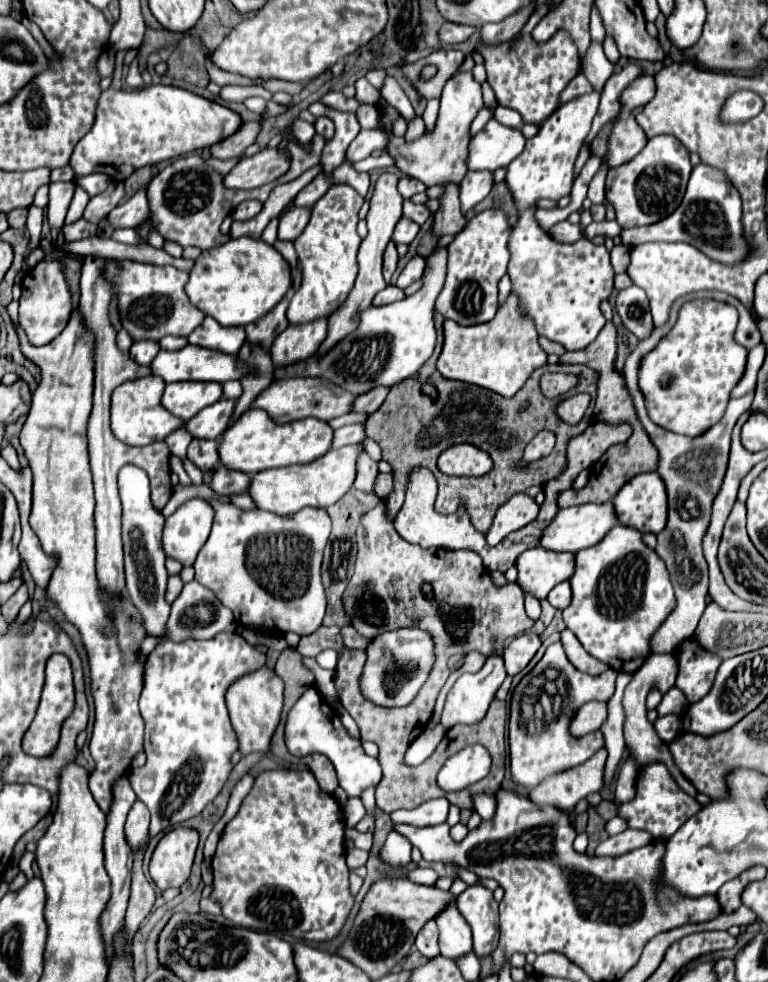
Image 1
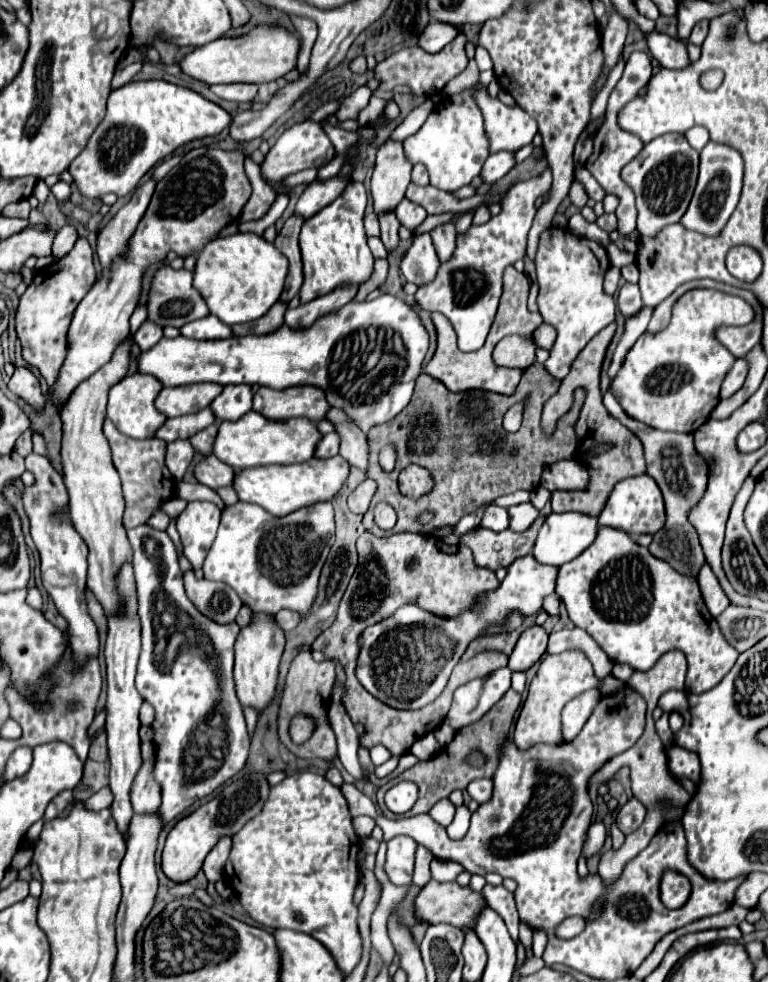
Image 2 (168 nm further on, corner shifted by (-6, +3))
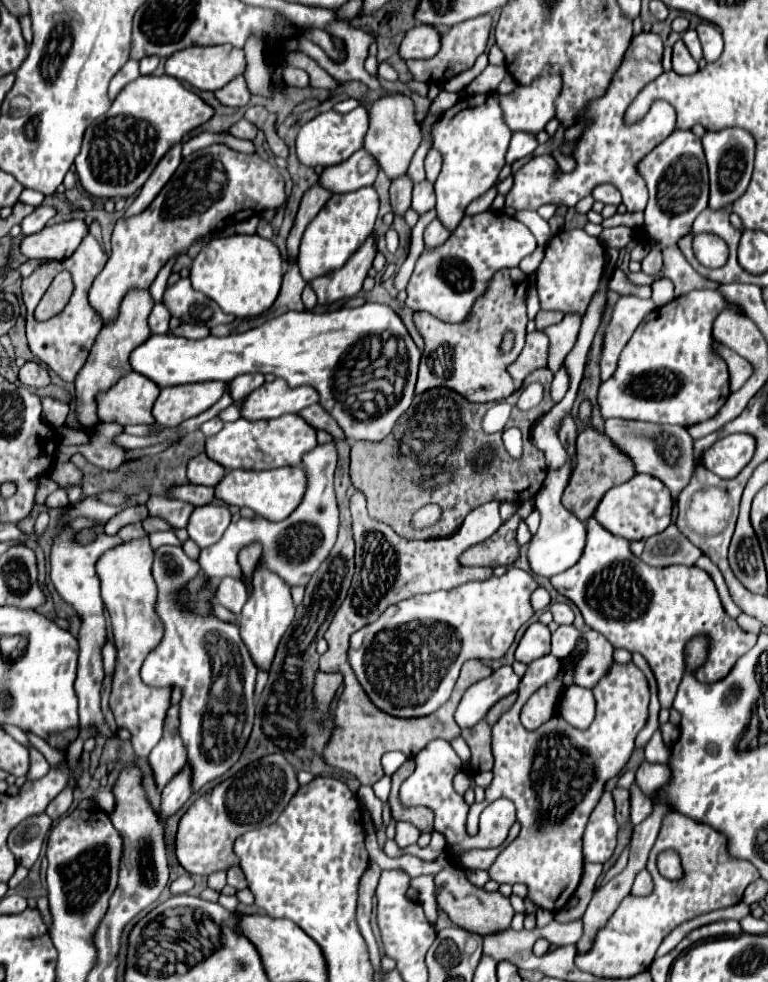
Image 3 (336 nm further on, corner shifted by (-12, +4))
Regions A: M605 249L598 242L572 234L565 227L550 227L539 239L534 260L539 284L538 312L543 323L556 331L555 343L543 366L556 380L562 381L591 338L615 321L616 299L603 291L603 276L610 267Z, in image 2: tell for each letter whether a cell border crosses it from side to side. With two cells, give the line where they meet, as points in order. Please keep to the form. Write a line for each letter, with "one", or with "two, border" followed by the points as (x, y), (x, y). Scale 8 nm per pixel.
A: one

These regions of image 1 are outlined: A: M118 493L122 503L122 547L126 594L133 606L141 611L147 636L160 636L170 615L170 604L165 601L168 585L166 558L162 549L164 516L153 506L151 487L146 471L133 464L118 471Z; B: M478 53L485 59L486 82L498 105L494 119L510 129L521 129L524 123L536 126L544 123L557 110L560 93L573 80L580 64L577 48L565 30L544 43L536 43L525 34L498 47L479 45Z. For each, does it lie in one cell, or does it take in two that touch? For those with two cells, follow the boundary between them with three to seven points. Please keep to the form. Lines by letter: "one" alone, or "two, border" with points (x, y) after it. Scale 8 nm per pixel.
A: one
B: two, border (498, 106), (516, 110), (524, 122)

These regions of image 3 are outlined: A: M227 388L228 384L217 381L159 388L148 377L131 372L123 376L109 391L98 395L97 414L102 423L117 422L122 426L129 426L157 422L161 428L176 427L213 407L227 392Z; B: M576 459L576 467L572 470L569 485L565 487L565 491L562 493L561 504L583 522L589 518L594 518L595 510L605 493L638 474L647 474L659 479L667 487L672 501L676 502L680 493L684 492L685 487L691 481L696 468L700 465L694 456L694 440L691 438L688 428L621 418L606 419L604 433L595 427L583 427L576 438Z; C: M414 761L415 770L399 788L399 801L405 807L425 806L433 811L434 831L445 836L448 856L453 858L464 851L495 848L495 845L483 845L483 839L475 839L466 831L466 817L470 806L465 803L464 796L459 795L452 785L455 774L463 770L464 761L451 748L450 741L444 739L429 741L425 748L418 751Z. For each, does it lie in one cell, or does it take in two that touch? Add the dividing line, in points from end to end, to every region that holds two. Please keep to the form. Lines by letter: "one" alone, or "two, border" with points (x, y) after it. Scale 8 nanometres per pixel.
A: two, border (161, 388), (151, 409), (155, 421)
B: two, border (604, 433), (630, 458), (638, 473)
C: one

